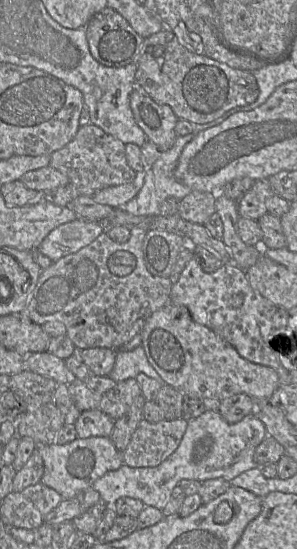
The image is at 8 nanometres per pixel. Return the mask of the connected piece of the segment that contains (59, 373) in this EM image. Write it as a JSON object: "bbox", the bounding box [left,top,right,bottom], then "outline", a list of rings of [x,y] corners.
{"bbox":[24,351,76,385],"outline":[[[47,351],[28,354],[24,358],[24,369],[49,377],[58,384],[69,385],[76,380],[65,361]]]}

